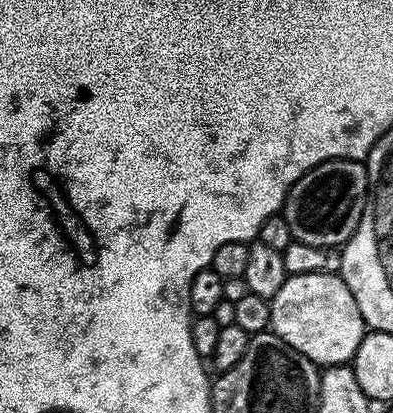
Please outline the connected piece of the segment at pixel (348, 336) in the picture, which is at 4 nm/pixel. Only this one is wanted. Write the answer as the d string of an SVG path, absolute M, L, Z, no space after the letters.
M332 273L287 275L280 293L270 300L270 327L292 349L323 368L349 364L368 331L352 289L348 289L341 274Z

